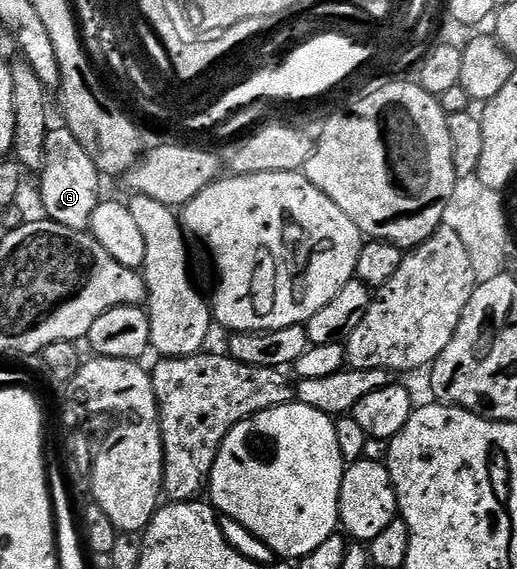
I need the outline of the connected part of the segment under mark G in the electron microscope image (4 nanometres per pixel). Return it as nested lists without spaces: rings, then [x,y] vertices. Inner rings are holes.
[[[49,128],[44,148],[44,168],[39,170],[40,205],[44,208],[43,216],[54,223],[62,223],[67,229],[87,230],[92,223],[94,211],[100,206],[100,181],[102,174],[86,155],[86,147],[74,139],[74,135],[66,128]]]

